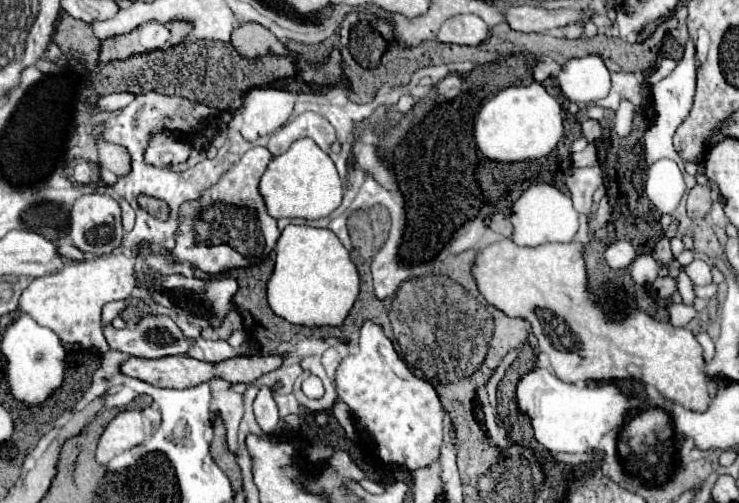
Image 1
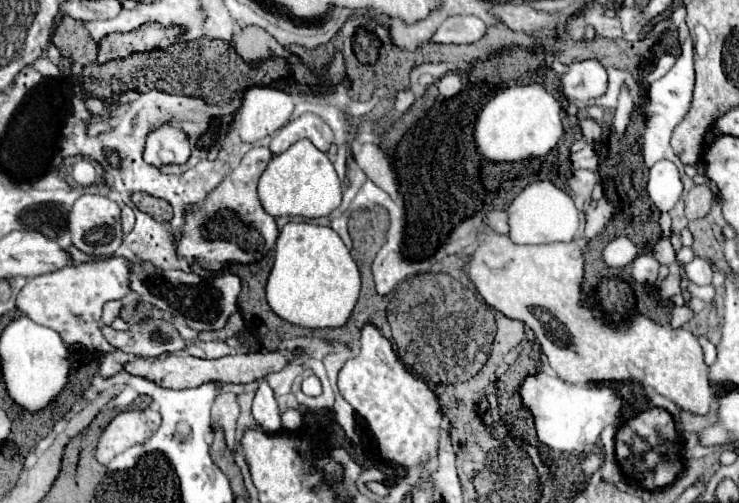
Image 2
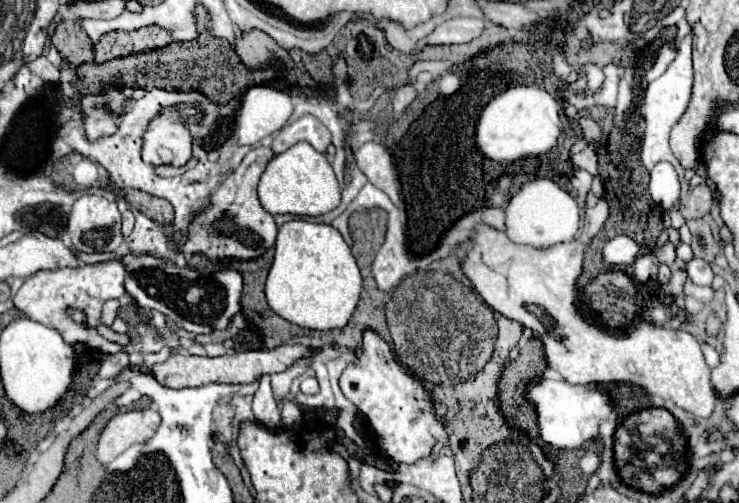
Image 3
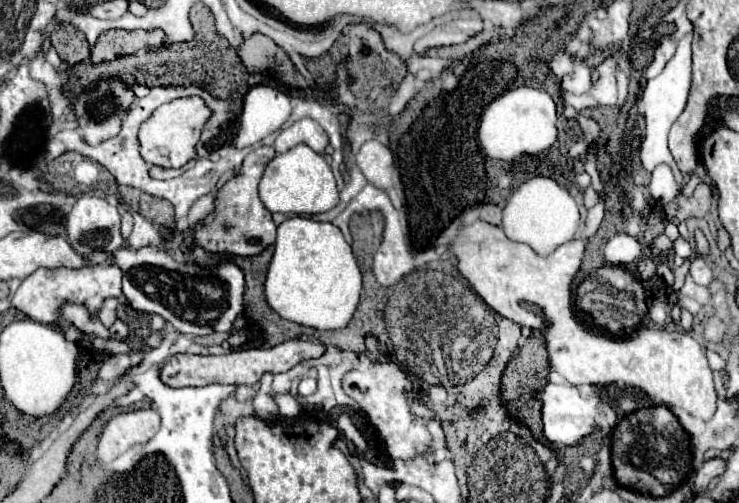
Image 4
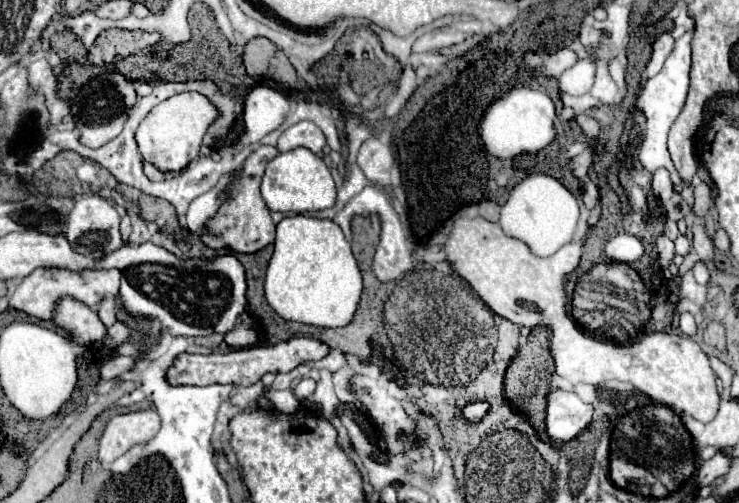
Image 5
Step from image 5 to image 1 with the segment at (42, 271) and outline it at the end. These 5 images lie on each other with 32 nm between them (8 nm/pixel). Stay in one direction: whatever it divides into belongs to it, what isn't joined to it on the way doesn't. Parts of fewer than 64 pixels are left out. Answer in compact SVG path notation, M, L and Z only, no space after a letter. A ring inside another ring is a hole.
M140 242L132 256L104 254L80 262L68 260L60 272L34 278L20 298L20 310L30 314L40 326L54 330L64 344L80 344L90 352L106 352L108 342L102 334L100 312L106 302L126 300L136 288L136 262L150 248L150 242Z

